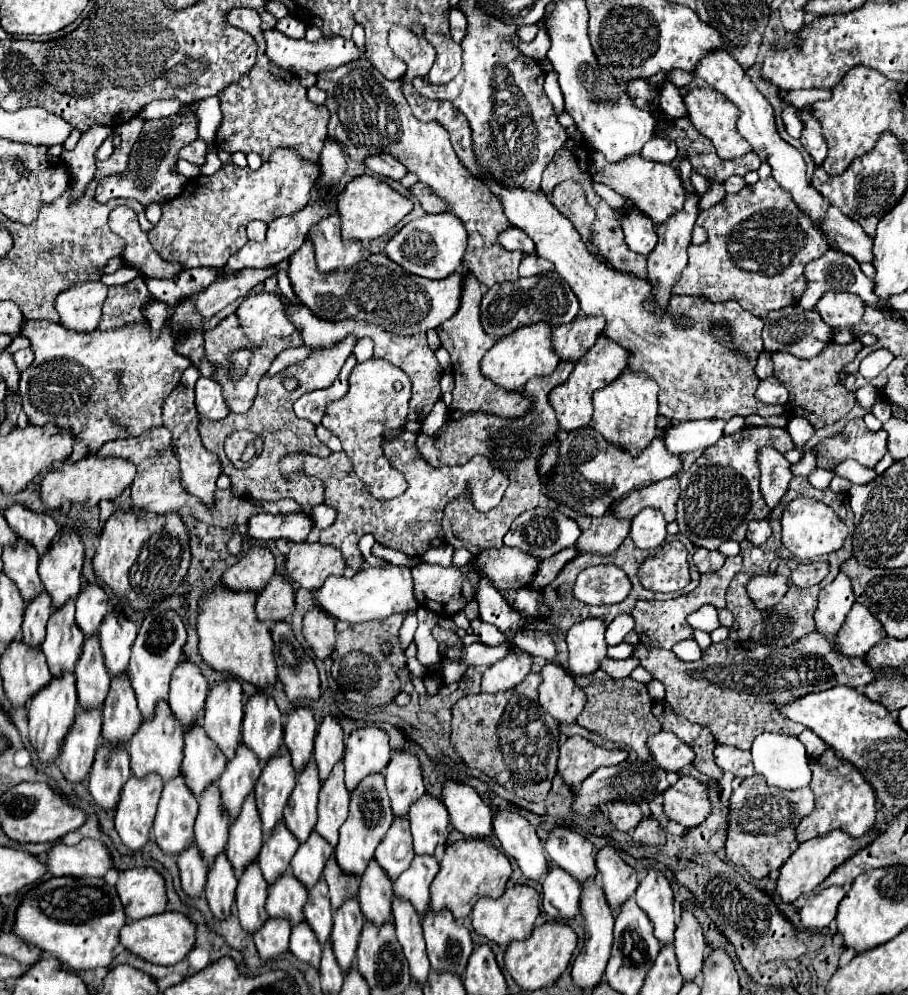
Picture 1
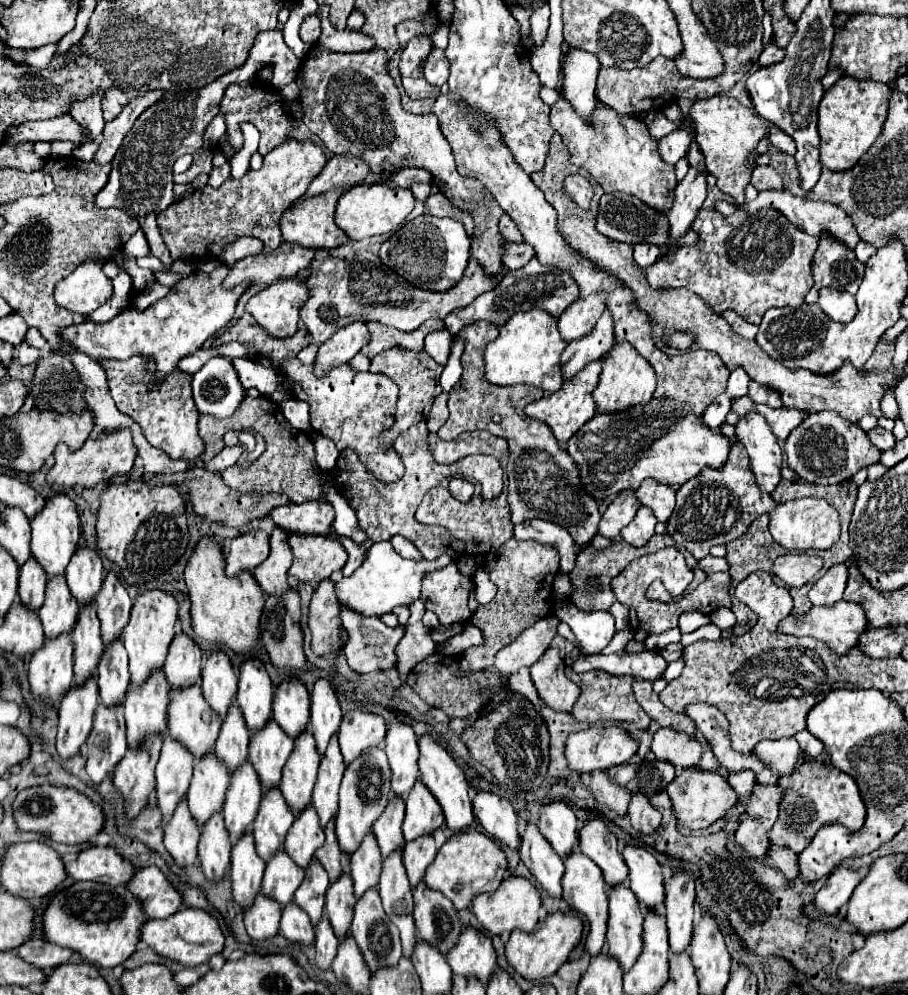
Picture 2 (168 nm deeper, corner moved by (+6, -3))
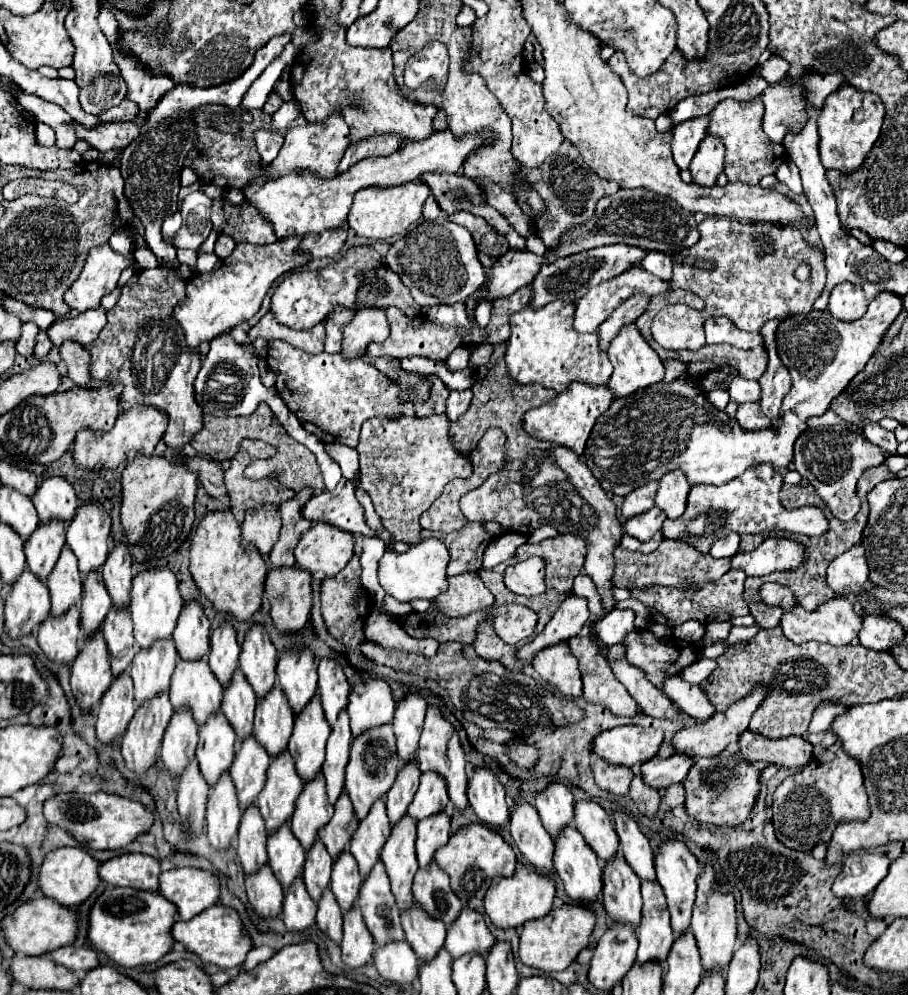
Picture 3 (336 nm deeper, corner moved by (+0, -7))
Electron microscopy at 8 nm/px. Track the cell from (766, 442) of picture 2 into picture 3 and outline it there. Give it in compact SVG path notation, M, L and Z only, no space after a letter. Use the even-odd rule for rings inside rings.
M751 402L751 404L739 404L739 410L737 410L737 422L743 430L763 430L763 428L771 428L771 420L767 420L767 416L763 416L761 408L757 402Z

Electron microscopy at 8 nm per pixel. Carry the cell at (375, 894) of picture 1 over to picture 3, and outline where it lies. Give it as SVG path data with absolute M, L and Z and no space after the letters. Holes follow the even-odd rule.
M377 800L371 812L363 822L359 822L349 852L355 856L359 864L359 874L365 880L371 872L371 868L379 862L383 844L387 842L387 836L391 832L389 818L385 814L385 802Z

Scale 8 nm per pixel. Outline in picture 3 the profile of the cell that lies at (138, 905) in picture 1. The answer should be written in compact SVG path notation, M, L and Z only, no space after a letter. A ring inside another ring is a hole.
M173 868L159 874L157 894L177 906L181 920L191 920L217 902L219 878L197 868Z

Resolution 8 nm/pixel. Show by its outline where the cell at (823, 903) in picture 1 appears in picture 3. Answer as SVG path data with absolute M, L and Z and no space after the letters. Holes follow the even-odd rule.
M851 854L845 858L841 874L833 882L833 894L841 900L867 898L887 876L889 860L881 854Z

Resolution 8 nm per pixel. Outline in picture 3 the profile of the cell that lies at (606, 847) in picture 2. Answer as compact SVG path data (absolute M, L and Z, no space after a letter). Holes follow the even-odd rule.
M581 800L575 804L575 828L601 862L609 862L617 856L619 836L615 832L615 822L597 802Z

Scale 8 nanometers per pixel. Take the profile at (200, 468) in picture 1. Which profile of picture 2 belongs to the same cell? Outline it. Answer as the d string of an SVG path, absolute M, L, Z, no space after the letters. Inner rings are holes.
M131 356L127 360L101 358L97 362L107 374L109 390L117 408L123 414L131 416L141 426L149 444L155 444L157 448L167 452L171 458L183 458L189 464L201 462L199 456L203 452L203 440L197 434L199 412L197 412L197 406L193 404L193 396L189 388L189 380L191 380L189 374L175 368L153 388L149 384L155 372L155 362L151 356Z

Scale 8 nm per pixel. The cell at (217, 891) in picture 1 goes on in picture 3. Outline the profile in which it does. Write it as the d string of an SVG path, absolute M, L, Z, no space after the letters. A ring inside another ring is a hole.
M225 774L209 794L207 802L207 838L215 850L227 850L237 836L241 808L235 796L231 776Z

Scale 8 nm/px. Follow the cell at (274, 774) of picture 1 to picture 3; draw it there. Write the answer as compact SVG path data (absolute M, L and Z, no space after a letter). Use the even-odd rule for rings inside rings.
M273 688L271 694L255 710L253 736L265 748L271 758L281 756L287 750L287 740L293 732L293 712L281 692Z

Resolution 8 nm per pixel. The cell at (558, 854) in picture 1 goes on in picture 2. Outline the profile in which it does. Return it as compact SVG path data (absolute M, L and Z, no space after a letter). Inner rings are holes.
M551 802L541 806L539 830L561 858L565 858L579 840L577 818L567 802Z

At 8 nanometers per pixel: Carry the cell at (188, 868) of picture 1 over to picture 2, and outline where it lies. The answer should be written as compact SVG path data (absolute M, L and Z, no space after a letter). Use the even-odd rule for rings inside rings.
M187 796L177 804L173 816L163 824L165 830L165 848L173 856L179 866L189 866L197 860L197 842L199 842L199 828L195 818L189 812Z

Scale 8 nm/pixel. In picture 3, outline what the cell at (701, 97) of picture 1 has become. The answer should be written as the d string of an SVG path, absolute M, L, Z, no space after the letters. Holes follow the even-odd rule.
M723 100L711 110L711 120L707 132L711 136L721 138L725 144L725 174L729 182L743 182L755 186L763 176L775 174L779 164L787 158L787 152L781 144L773 144L767 134L763 132L763 102L737 102L737 100Z

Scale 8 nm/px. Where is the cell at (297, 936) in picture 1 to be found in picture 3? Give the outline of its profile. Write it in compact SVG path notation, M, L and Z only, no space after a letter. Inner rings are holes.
M295 880L283 900L283 922L289 932L303 932L315 924L317 904L305 890L303 880Z

